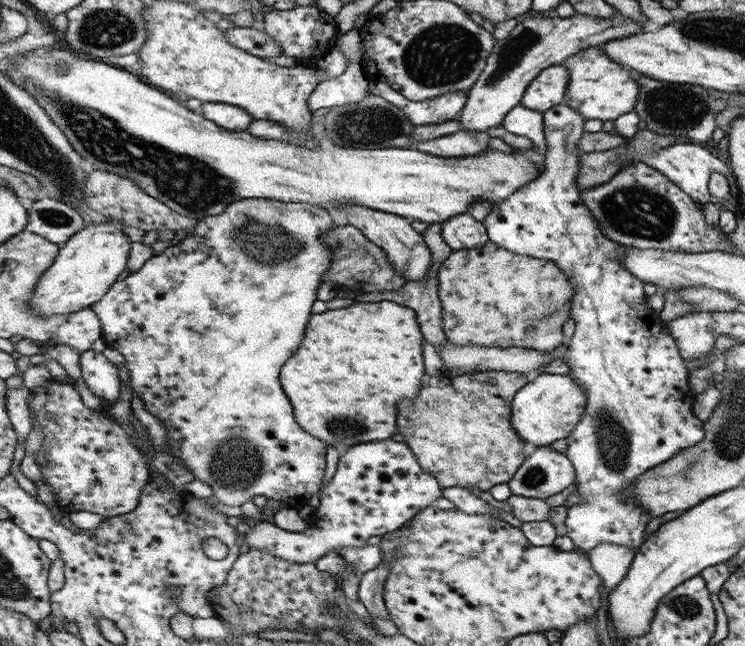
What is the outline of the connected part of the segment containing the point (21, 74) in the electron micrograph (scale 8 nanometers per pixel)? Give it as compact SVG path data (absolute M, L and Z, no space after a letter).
M59 46L48 56L28 52L15 62L8 74L23 86L42 108L49 112L54 124L62 127L76 152L97 170L117 173L141 186L146 193L169 206L170 209L203 219L224 212L236 200L264 199L290 203L312 204L320 208L338 208L342 204L360 204L366 208L403 216L412 220L444 223L454 215L468 213L478 201L494 205L504 203L542 173L544 157L532 147L514 149L510 154L490 149L469 157L441 157L416 149L340 148L325 143L314 148L298 146L288 141L266 140L246 131L230 131L214 124L205 116L180 106L176 98L168 98L156 87L140 82L138 76L101 60L82 59L80 54Z

